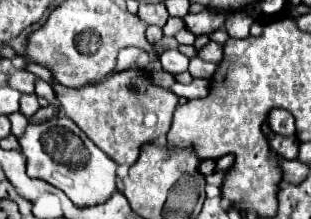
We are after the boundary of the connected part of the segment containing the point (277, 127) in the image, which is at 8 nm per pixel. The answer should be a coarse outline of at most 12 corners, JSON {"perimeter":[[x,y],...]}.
{"perimeter":[[271,109],[269,127],[283,137],[295,135],[295,119],[285,109]]}

